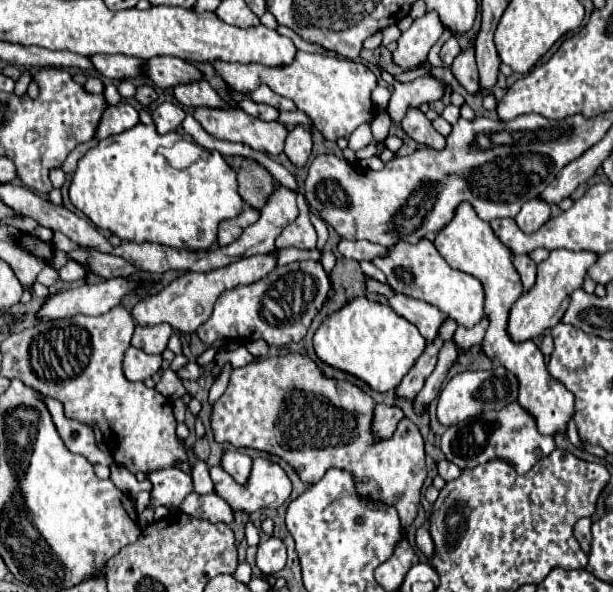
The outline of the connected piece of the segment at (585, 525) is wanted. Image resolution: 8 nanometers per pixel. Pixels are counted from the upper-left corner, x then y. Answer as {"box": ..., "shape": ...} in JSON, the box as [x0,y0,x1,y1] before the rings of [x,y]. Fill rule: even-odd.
{"box":[575,519,591,553],"shape":[[[579,519],[577,523],[575,523],[575,539],[579,541],[579,545],[581,545],[581,549],[585,551],[585,553],[589,553],[589,549],[591,549],[591,519]]]}

